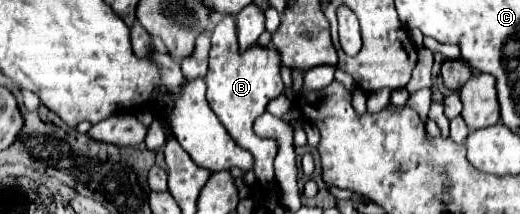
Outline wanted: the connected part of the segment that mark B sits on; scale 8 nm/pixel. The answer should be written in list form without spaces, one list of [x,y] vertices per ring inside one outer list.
[[[225,16],[211,34],[211,50],[209,50],[209,72],[207,72],[207,102],[219,122],[227,128],[231,138],[245,150],[249,150],[255,158],[255,174],[265,190],[273,190],[273,160],[279,152],[275,140],[257,138],[253,134],[253,122],[261,116],[271,98],[283,92],[281,82],[281,58],[275,48],[263,48],[259,44],[249,46],[247,50],[239,50],[235,16]]]

